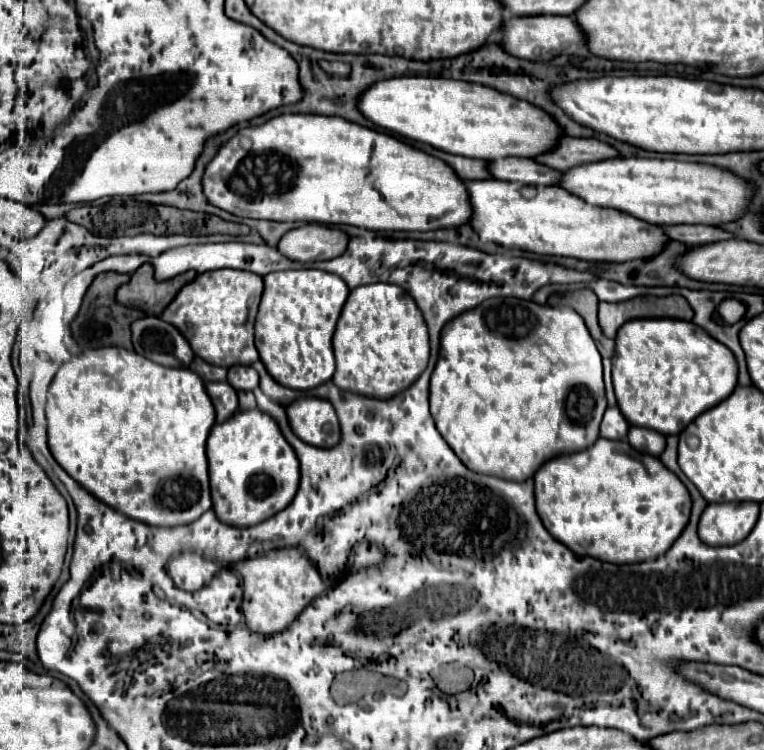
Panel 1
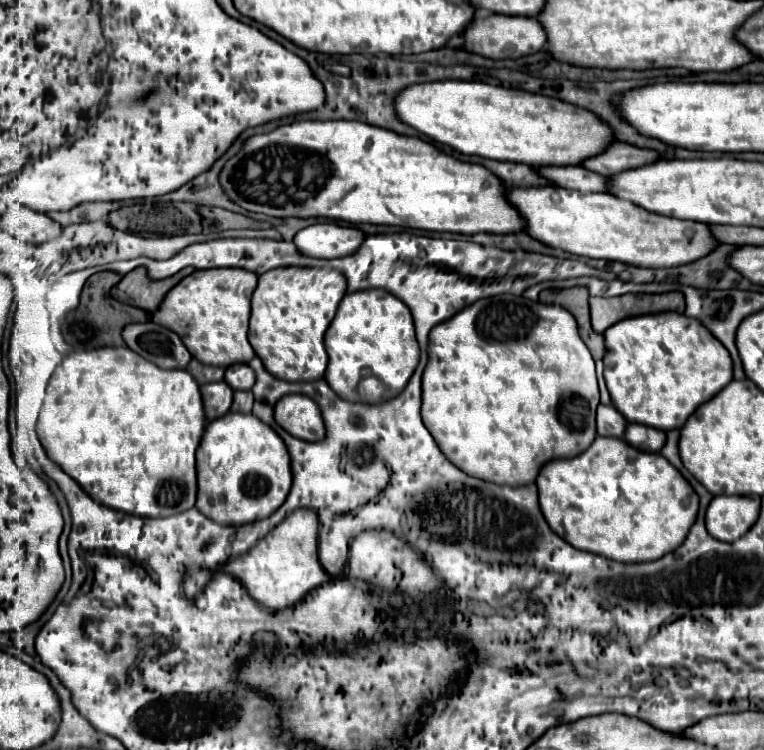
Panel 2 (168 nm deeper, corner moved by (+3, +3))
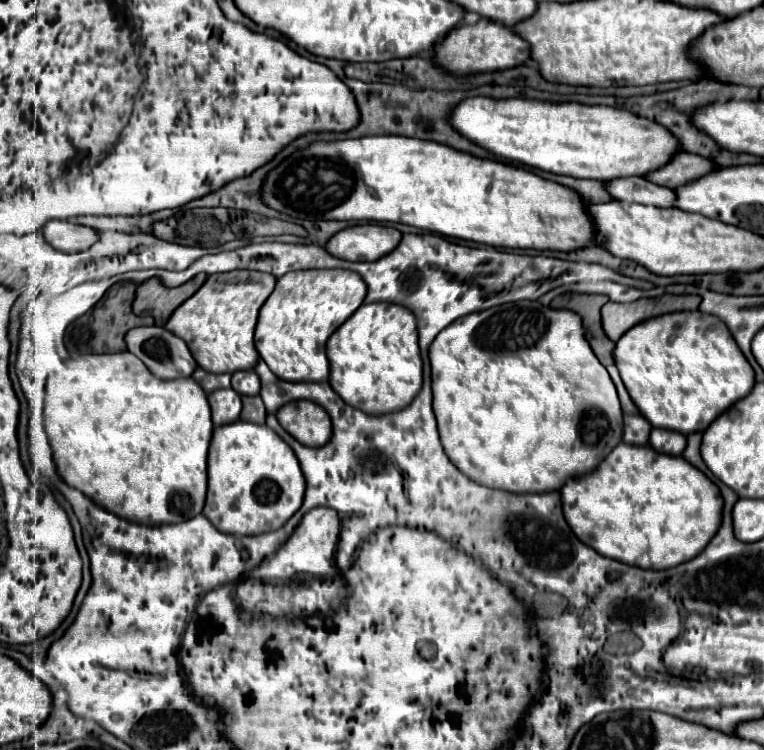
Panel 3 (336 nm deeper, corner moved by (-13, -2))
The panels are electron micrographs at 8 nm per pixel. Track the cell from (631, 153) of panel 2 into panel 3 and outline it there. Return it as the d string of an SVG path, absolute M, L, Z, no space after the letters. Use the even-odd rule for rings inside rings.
M682 151L668 165L664 165L662 169L646 175L646 179L652 181L652 183L658 183L658 185L676 189L676 187L680 187L688 181L696 181L696 179L708 175L714 169L718 169L714 161Z

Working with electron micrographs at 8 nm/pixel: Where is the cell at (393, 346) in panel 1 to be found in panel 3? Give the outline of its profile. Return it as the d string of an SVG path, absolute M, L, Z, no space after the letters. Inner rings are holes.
M364 303L326 343L330 385L344 403L372 415L400 411L422 387L422 359L414 315L394 303Z

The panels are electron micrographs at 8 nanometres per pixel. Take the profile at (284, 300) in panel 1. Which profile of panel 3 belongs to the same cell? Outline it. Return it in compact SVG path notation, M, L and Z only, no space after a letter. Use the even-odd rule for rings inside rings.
M348 269L290 271L276 281L276 289L260 309L256 325L256 351L260 359L286 381L326 381L330 363L326 359L328 337L362 305L366 283Z

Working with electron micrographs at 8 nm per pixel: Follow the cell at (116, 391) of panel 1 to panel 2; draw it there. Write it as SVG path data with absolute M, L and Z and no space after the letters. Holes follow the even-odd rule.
M104 346L104 348L94 348L94 350L74 350L70 352L54 370L48 388L46 388L46 398L44 406L38 416L38 438L46 450L46 454L70 476L96 498L96 502L126 512L126 514L136 514L136 516L146 516L146 518L164 518L164 516L174 516L180 512L186 512L194 508L196 504L196 448L200 444L202 432L206 426L206 414L204 414L204 402L202 394L198 388L198 382L188 374L188 370L164 370L158 368L156 364L148 362L140 354L132 352L130 348L114 348L114 346Z

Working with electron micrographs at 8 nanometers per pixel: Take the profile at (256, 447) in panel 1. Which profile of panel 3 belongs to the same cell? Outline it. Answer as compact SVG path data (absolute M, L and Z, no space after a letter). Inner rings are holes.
M236 421L214 429L208 453L208 499L202 513L218 531L234 535L258 535L280 529L300 509L302 499L304 475L300 471L298 459L294 451L270 427Z

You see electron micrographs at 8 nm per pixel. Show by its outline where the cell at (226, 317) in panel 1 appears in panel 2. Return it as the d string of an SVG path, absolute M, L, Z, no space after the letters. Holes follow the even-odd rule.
M240 268L194 270L166 294L160 308L152 314L152 320L180 334L190 354L204 364L230 366L250 362L256 356L248 342L250 298L256 290L256 282L256 274Z

